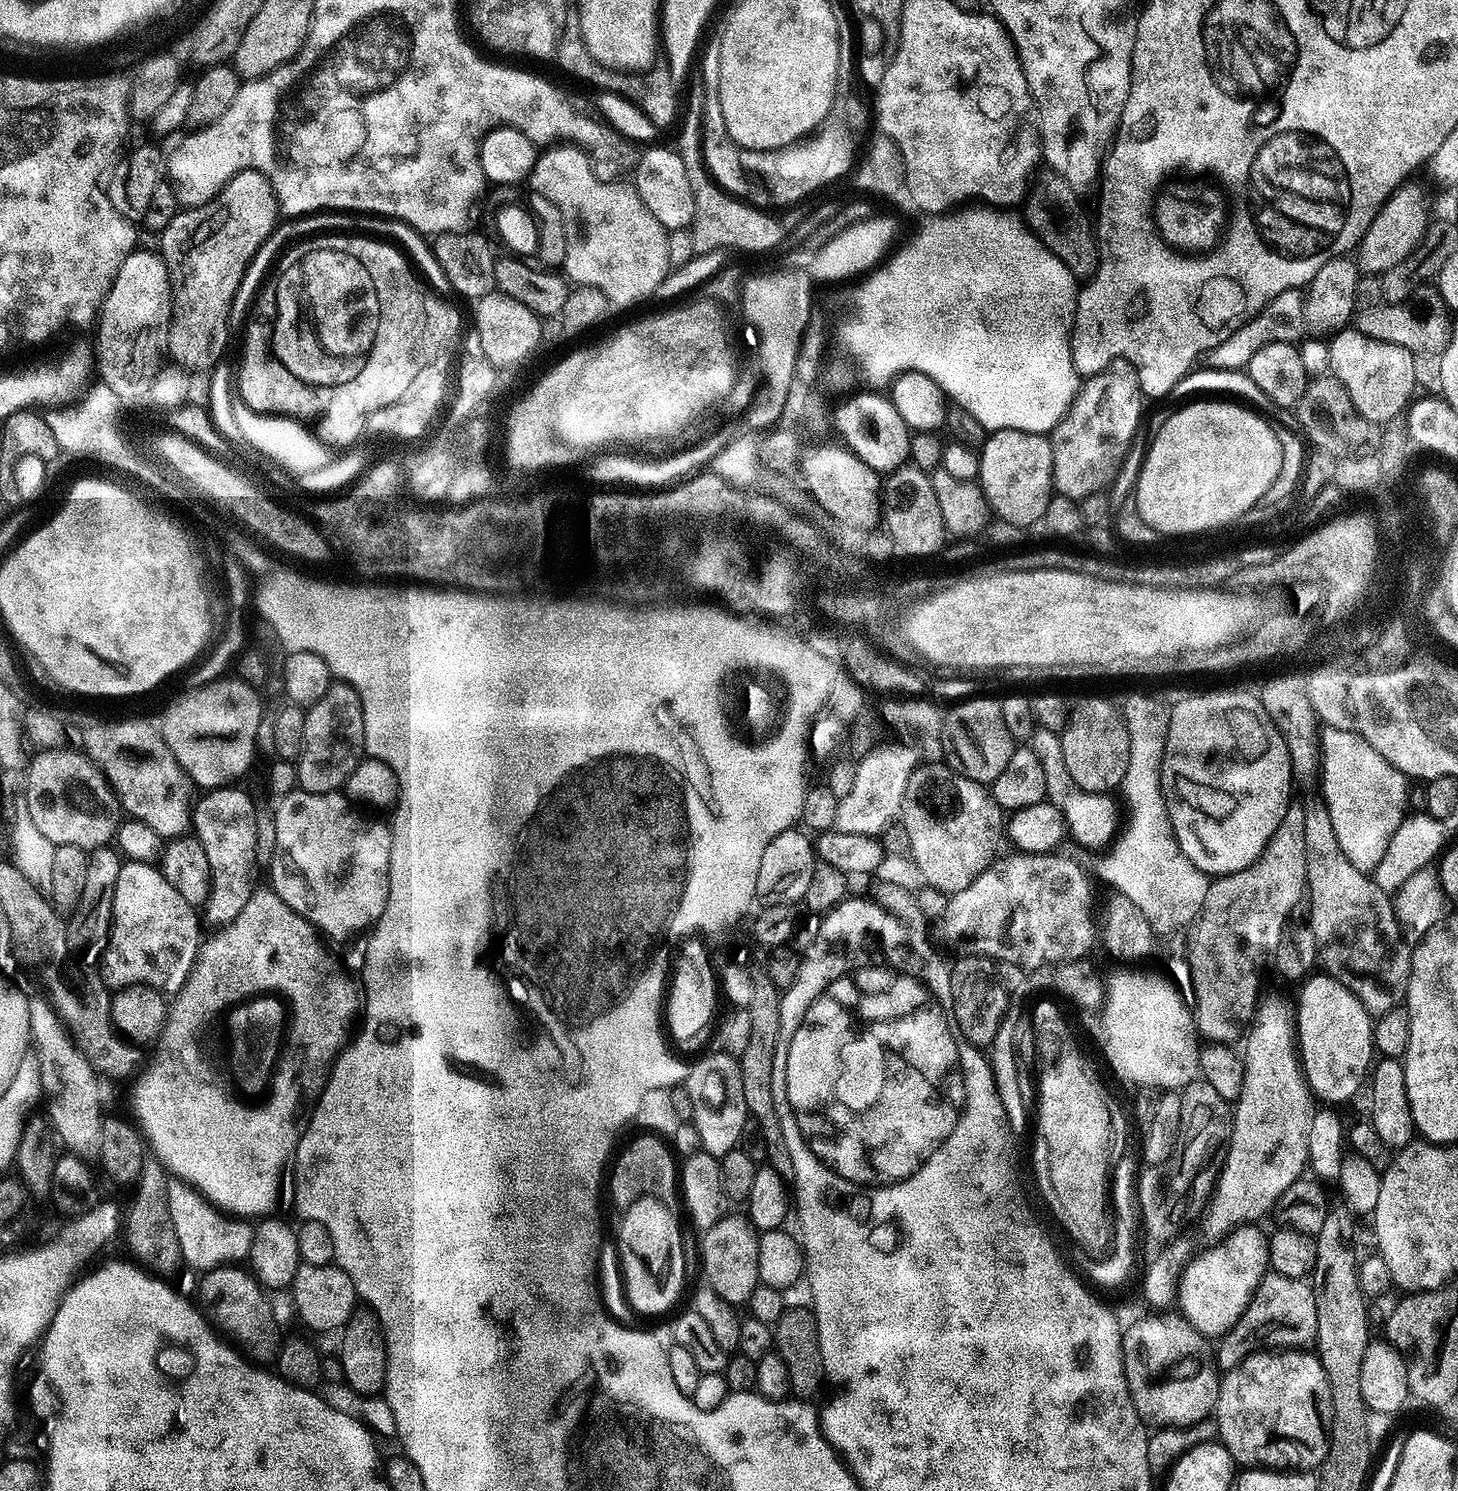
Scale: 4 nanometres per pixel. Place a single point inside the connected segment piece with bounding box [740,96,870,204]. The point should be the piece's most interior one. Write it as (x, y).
(791, 174)

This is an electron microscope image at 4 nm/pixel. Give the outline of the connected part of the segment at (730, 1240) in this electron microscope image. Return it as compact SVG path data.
M725 1214L700 1240L700 1264L704 1267L707 1287L713 1288L726 1302L747 1305L750 1294L760 1284L758 1274L758 1242L760 1237L747 1215Z

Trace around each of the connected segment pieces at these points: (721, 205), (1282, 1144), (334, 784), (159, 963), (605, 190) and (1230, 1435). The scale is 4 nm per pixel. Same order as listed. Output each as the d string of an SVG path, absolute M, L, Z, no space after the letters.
M682 124L680 131L680 144L678 151L682 162L686 162L686 174L690 178L690 190L694 190L694 218L692 219L692 241L697 254L706 253L719 248L733 250L737 248L740 252L768 252L771 248L776 248L780 244L780 239L784 236L784 228L772 216L767 216L764 212L759 212L756 208L744 204L743 199L737 198L731 192L724 191L715 180L708 174L708 169L704 166L704 155L702 150L696 152L696 124Z
M1268 996L1259 1001L1256 1006L1256 1014L1250 1021L1250 1027L1246 1032L1246 1039L1243 1041L1242 1059L1244 1061L1244 1081L1242 1082L1242 1094L1239 1100L1234 1104L1234 1115L1232 1121L1232 1138L1228 1145L1228 1156L1224 1160L1224 1169L1220 1171L1220 1179L1217 1180L1214 1189L1214 1195L1206 1206L1206 1211L1202 1216L1202 1225L1209 1232L1210 1235L1216 1236L1212 1238L1222 1238L1228 1234L1233 1228L1251 1225L1256 1222L1259 1216L1264 1216L1273 1211L1276 1206L1276 1200L1288 1187L1301 1179L1305 1175L1306 1169L1309 1167L1308 1148L1307 1143L1310 1140L1310 1126L1314 1113L1314 1097L1312 1089L1309 1088L1307 1080L1304 1079L1304 1070L1298 1055L1298 1037L1296 1035L1296 1018L1294 1015L1294 1008L1291 1003L1287 1004L1280 996Z
M334 682L326 694L322 694L322 698L318 698L318 702L311 704L304 713L304 748L300 752L300 759L295 761L299 791L314 794L341 791L364 755L364 711L360 696L349 684Z
M133 860L121 863L114 886L110 933L111 951L120 956L108 954L103 957L99 968L104 984L112 990L145 984L175 994L200 952L202 935L196 912L193 904L186 902L186 898L166 882L159 867Z
M552 146L541 151L526 184L533 193L544 195L561 211L565 224L562 272L573 285L602 290L609 305L616 307L617 304L620 308L632 308L643 300L651 301L655 297L659 284L670 271L666 250L669 231L661 226L654 214L650 214L650 210L646 210L646 202L642 202L635 187L628 185L627 188L624 182L600 180L592 171L587 152L575 146Z
M1308 1350L1254 1352L1238 1366L1227 1369L1220 1382L1214 1413L1219 1443L1230 1450L1237 1465L1248 1470L1299 1470L1305 1474L1319 1469L1326 1458L1331 1418L1326 1370L1322 1370L1319 1355Z

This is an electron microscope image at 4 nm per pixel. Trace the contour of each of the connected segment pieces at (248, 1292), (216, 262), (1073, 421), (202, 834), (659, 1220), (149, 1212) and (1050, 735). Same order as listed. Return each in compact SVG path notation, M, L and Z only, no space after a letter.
M244 1266L210 1268L201 1276L204 1277L200 1280L198 1304L213 1329L231 1341L249 1361L260 1366L267 1365L267 1360L268 1363L275 1361L278 1325L272 1317L272 1305L260 1281Z
M246 171L239 172L237 176L230 178L222 191L217 192L210 202L206 202L197 208L184 208L177 211L176 217L170 222L170 226L166 226L166 230L159 233L160 248L158 247L158 252L159 255L164 257L164 265L168 267L168 277L172 279L172 324L168 327L168 346L166 352L169 357L173 356L171 359L181 368L189 371L204 369L207 371L212 370L221 363L222 357L220 355L224 352L224 339L227 338L228 330L230 330L228 316L231 314L232 299L238 290L239 283L242 282L242 278L245 276L248 264L254 258L256 251L263 246L264 240L271 235L277 224L278 205L276 203L276 191L272 189L270 182L261 172Z
M1113 358L1098 374L1087 377L1080 385L1074 402L1068 408L1064 419L1056 423L1050 433L1052 442L1052 482L1055 491L1074 501L1107 489L1112 484L1128 453L1135 432L1142 425L1140 411L1144 408L1146 397L1140 390L1136 368L1129 360Z
M225 786L205 791L204 796L195 801L192 810L191 831L200 841L202 850L206 850L206 862L210 862L210 878L212 879L212 895L208 898L206 911L208 920L215 926L229 924L231 920L240 919L242 906L250 902L252 893L257 891L256 871L258 865L255 860L255 843L258 842L258 834L255 830L255 816L257 807L252 806L252 800L243 792L240 786Z
M643 1196L623 1209L618 1239L619 1267L623 1292L633 1313L656 1316L659 1312L668 1312L684 1288L684 1240L672 1211L669 1205L653 1196Z
M146 1154L142 1160L141 1174L135 1185L136 1194L132 1208L124 1220L124 1235L133 1254L132 1257L139 1265L146 1267L153 1275L166 1278L183 1265L181 1246L170 1221L168 1182L170 1176L167 1168L156 1156Z
M1037 727L1035 734L1032 735L1030 747L1034 754L1038 754L1038 762L1042 762L1042 775L1046 778L1047 803L1062 810L1064 820L1068 824L1068 836L1088 848L1096 848L1104 842L1109 843L1117 827L1113 797L1082 790L1082 786L1078 786L1078 782L1070 778L1070 770L1066 770L1066 758L1062 758L1062 742L1057 733Z

